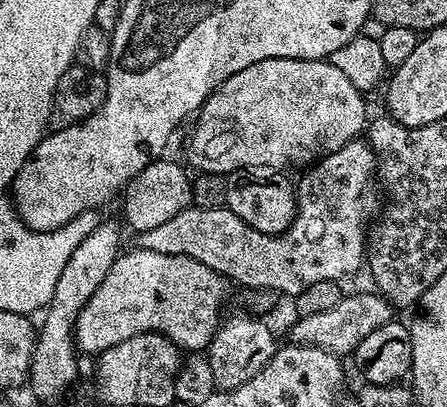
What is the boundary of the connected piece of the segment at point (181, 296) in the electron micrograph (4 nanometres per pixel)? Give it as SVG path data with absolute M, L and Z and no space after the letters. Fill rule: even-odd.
M139 248L121 253L114 260L110 272L106 272L106 280L98 284L94 296L86 300L76 317L74 337L76 349L81 355L98 356L106 348L114 344L122 344L122 340L130 340L130 336L139 334L161 334L179 346L181 351L203 351L212 343L216 330L220 327L224 310L224 297L228 294L229 283L224 275L214 268L206 268L198 260L190 260L190 256L170 256L166 252L150 252Z

